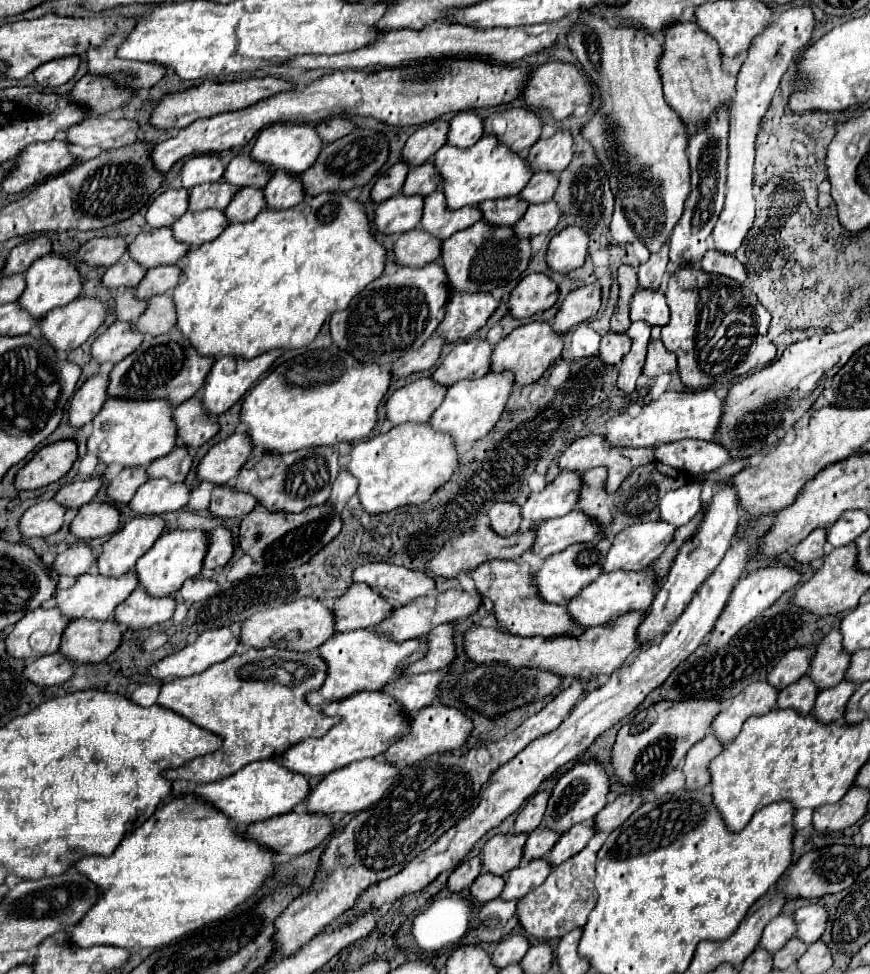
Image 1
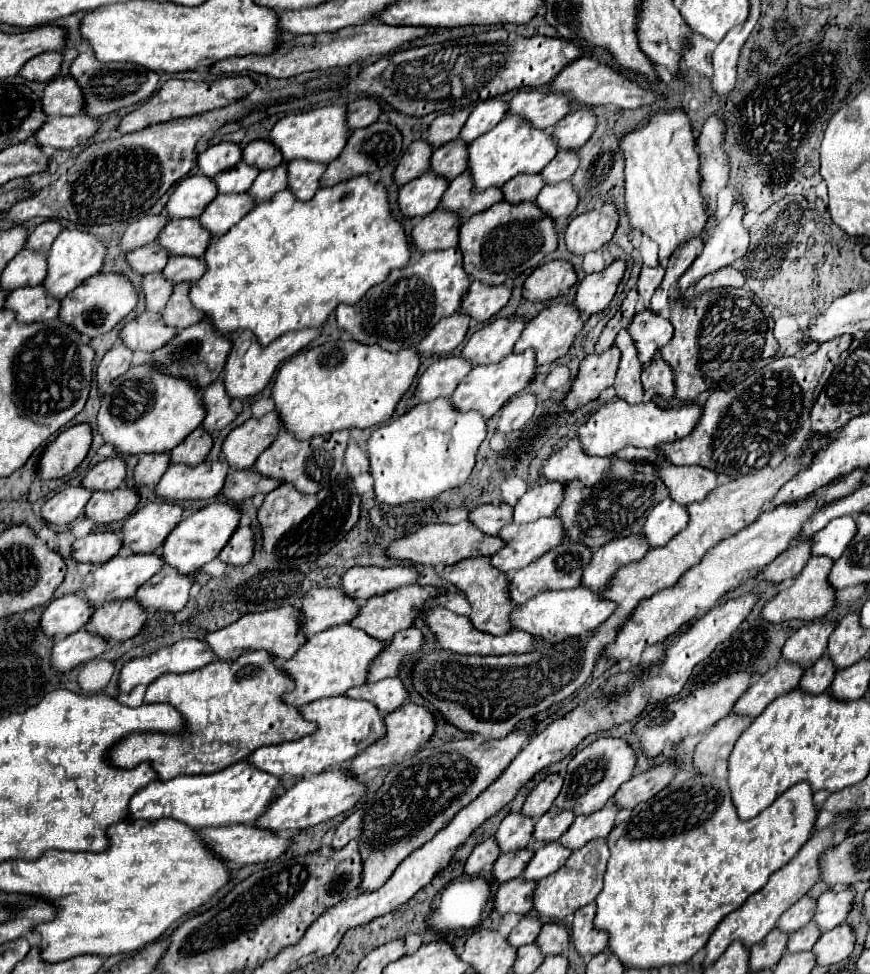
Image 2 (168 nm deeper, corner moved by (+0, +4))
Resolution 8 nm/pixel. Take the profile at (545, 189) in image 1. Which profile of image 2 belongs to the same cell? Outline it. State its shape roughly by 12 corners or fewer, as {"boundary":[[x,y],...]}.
{"boundary":[[559,150],[541,170],[545,184],[563,182],[577,170],[575,152]]}

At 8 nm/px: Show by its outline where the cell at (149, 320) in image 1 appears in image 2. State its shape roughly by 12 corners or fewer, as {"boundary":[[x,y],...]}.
{"boundary":[[189,282],[173,286],[161,312],[165,326],[177,330],[203,320],[189,302]]}

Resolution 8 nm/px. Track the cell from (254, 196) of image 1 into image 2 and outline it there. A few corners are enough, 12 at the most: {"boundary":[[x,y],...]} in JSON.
{"boundary":[[285,162],[259,172],[247,194],[261,204],[287,188]]}

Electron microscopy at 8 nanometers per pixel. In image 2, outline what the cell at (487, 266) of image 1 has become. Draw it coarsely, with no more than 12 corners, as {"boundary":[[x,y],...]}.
{"boundary":[[499,202],[459,228],[463,268],[503,284],[557,248],[535,202]]}

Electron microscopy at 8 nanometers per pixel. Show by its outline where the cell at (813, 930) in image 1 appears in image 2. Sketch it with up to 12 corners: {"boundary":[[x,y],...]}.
{"boundary":[[847,888],[817,898],[813,922],[821,932],[839,926],[853,904]]}

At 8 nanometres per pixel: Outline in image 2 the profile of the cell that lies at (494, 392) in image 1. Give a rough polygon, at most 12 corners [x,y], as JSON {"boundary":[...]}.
{"boundary":[[533,350],[475,366],[451,396],[489,420],[537,374]]}

